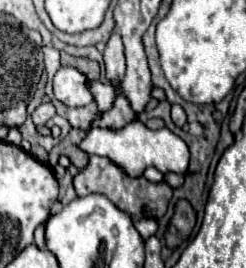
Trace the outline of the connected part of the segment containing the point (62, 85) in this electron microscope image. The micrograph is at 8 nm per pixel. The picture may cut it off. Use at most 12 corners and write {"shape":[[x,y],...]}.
{"shape":[[60,67],[54,95],[68,107],[94,97],[90,81],[76,67]]}

